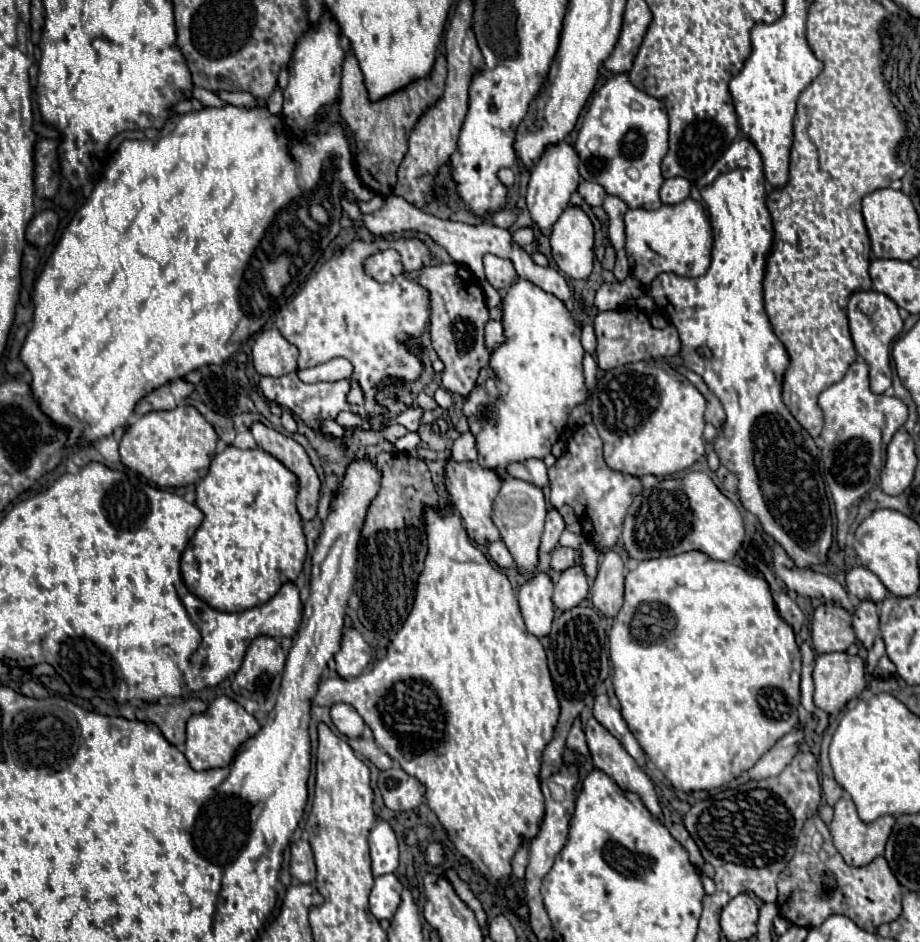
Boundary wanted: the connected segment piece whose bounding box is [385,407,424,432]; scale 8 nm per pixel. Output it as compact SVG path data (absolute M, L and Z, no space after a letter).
M410 407L401 415L391 417L387 420L386 426L395 424L404 425L410 432L417 432L424 410L420 407Z

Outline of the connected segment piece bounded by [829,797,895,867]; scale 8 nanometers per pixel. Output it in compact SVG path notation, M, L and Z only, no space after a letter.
M841 797L837 803L835 803L835 817L829 825L829 831L833 835L833 843L837 847L837 851L843 855L845 863L847 865L853 865L853 867L865 867L869 865L875 857L883 855L883 847L887 843L887 837L891 833L891 827L893 827L895 819L885 815L885 817L879 817L877 821L873 823L863 823L857 815L857 809L853 805L853 801L849 797Z

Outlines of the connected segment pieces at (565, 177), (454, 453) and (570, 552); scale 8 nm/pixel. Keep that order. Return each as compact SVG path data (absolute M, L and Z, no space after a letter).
M561 141L555 145L547 145L543 155L531 169L531 179L529 179L529 189L527 189L527 207L529 207L529 213L535 221L535 225L545 235L551 233L555 219L559 219L559 215L567 209L569 197L571 197L571 193L575 193L575 189L579 185L577 165L579 165L579 155L577 155L575 147Z
M463 433L463 435L455 441L455 445L453 445L453 449L451 449L451 457L453 457L455 461L467 461L469 457L477 459L475 437L473 437L471 433Z
M555 547L551 553L551 567L555 571L565 571L571 565L575 565L577 557L579 557L579 553L571 547Z

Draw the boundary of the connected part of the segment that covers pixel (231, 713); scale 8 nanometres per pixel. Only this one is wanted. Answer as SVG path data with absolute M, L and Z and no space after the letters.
M225 695L215 697L205 713L197 713L187 721L185 757L195 771L227 767L233 761L241 743L245 743L259 729L261 727L257 723L257 719L253 715L249 715L239 703L235 703L233 699L229 699Z

